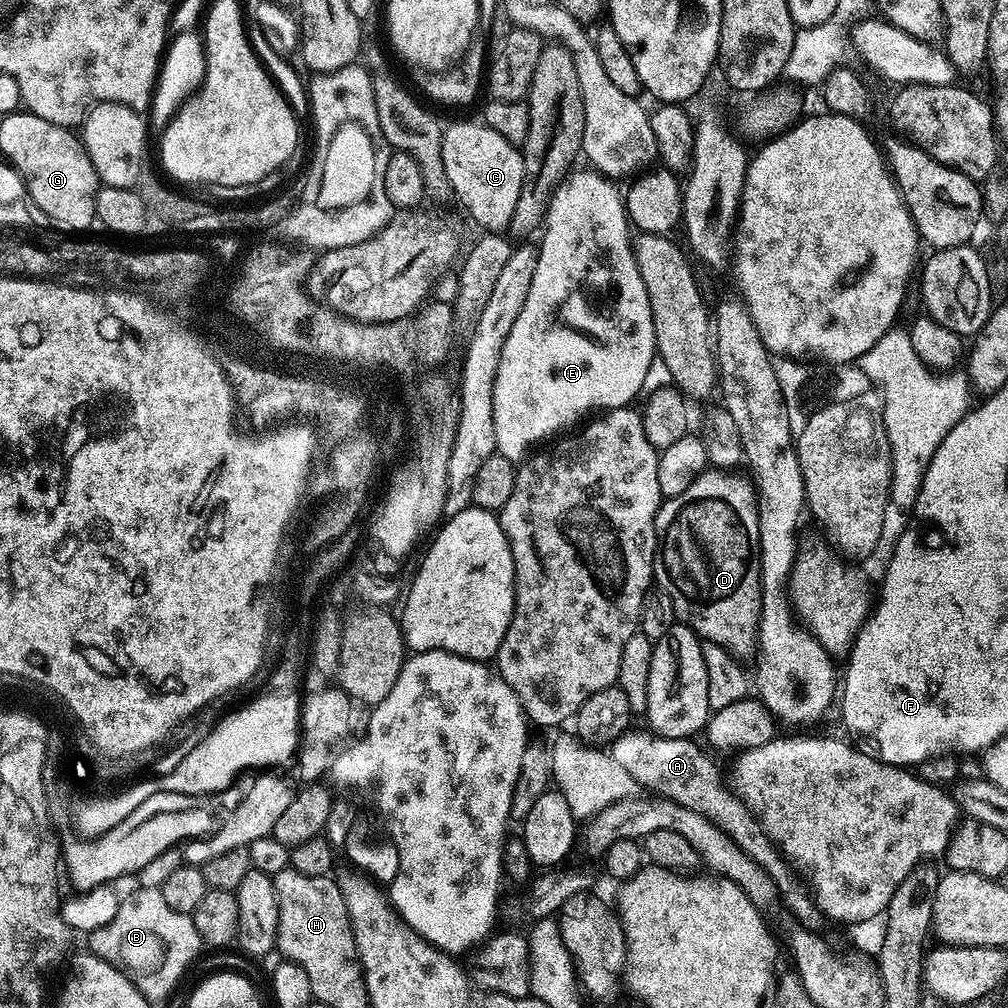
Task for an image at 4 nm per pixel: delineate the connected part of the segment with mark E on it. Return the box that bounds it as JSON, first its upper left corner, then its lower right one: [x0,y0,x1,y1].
[492,170,658,462]

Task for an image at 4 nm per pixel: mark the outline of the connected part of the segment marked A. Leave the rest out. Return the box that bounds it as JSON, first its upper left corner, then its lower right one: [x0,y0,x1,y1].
[610,730,818,922]

